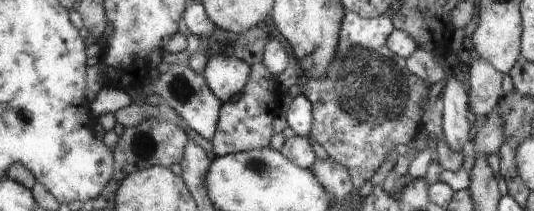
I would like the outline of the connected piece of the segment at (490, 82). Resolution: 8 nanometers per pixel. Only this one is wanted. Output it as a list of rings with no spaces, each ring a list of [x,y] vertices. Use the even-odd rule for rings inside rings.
[[[486,59],[474,60],[470,66],[470,91],[468,91],[468,105],[471,118],[476,115],[488,115],[496,109],[498,100],[505,94],[502,89],[504,73],[492,67]]]

